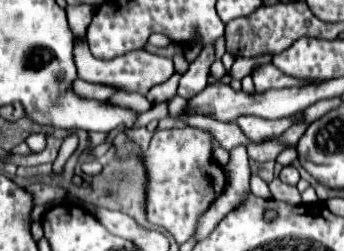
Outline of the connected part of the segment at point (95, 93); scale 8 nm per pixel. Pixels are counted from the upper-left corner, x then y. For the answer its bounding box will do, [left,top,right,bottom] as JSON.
[72,79,116,101]

